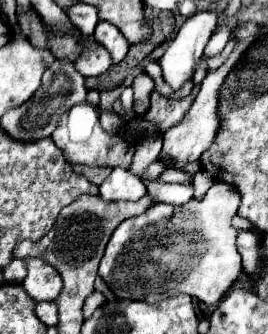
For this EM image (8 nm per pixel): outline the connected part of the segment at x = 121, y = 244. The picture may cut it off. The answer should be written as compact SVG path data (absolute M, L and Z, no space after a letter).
M214 182L202 200L194 198L184 206L158 202L150 206L144 214L124 220L114 230L106 246L104 258L100 262L98 274L104 278L104 282L118 298L156 304L176 294L188 294L204 304L218 304L242 272L242 258L236 248L238 228L232 226L232 218L236 216L238 206L240 206L240 192L236 192L232 184L228 186L220 182Z

